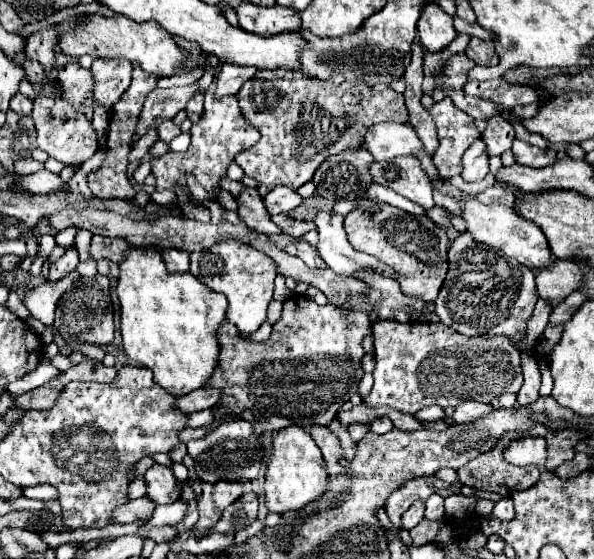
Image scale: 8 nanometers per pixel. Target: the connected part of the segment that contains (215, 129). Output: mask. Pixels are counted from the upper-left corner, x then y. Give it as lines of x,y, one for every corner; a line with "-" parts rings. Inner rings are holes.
210,84
210,88
204,92
204,98
206,112
200,122
192,126
190,148
186,152
168,152
152,162
152,172
156,174
156,190
172,190
174,184
182,184
186,188
186,172
192,172
198,182
212,194
212,188
220,186
220,176
226,174
226,168
234,156
260,140
260,132
244,120
236,96
214,98
214,84

